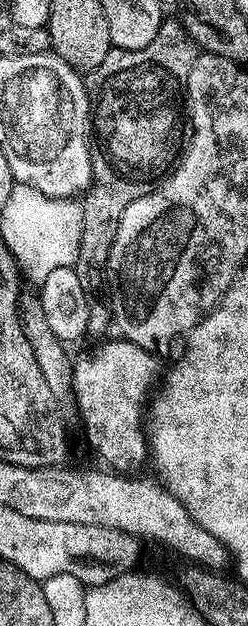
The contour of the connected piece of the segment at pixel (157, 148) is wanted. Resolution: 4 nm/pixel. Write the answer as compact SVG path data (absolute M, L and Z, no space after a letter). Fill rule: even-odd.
M165 18L161 22L158 37L154 37L154 41L146 45L146 49L113 49L106 61L102 61L102 65L95 67L87 76L90 131L94 142L91 144L92 186L82 199L82 233L85 237L92 235L92 223L120 223L122 213L126 213L126 205L130 205L130 201L138 201L138 197L146 197L146 193L150 193L161 181L167 179L186 146L182 92L196 60L198 48L186 33L184 24L172 19Z

